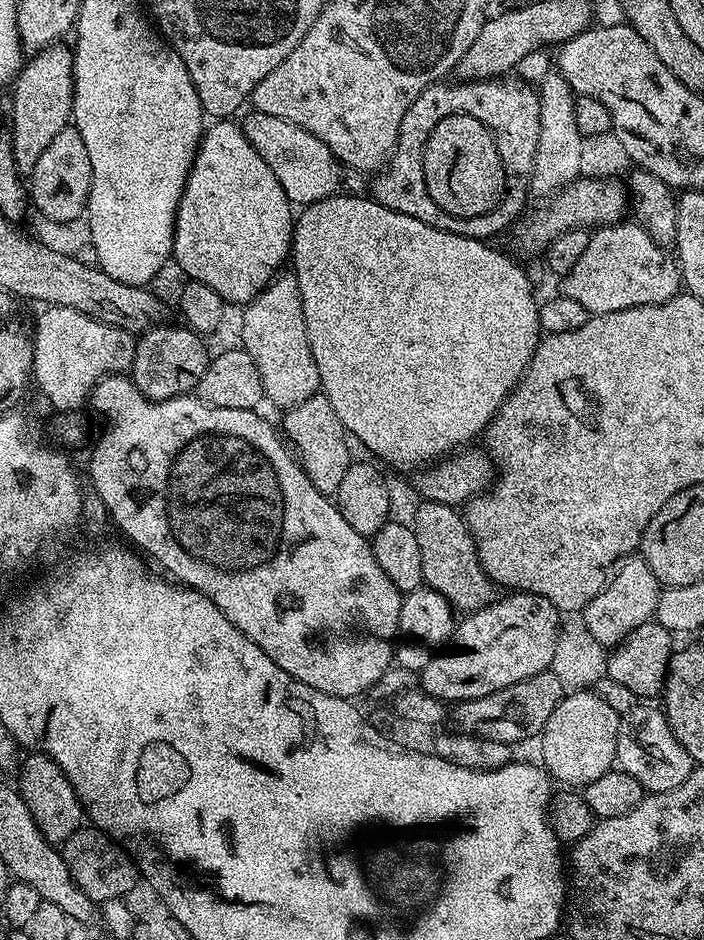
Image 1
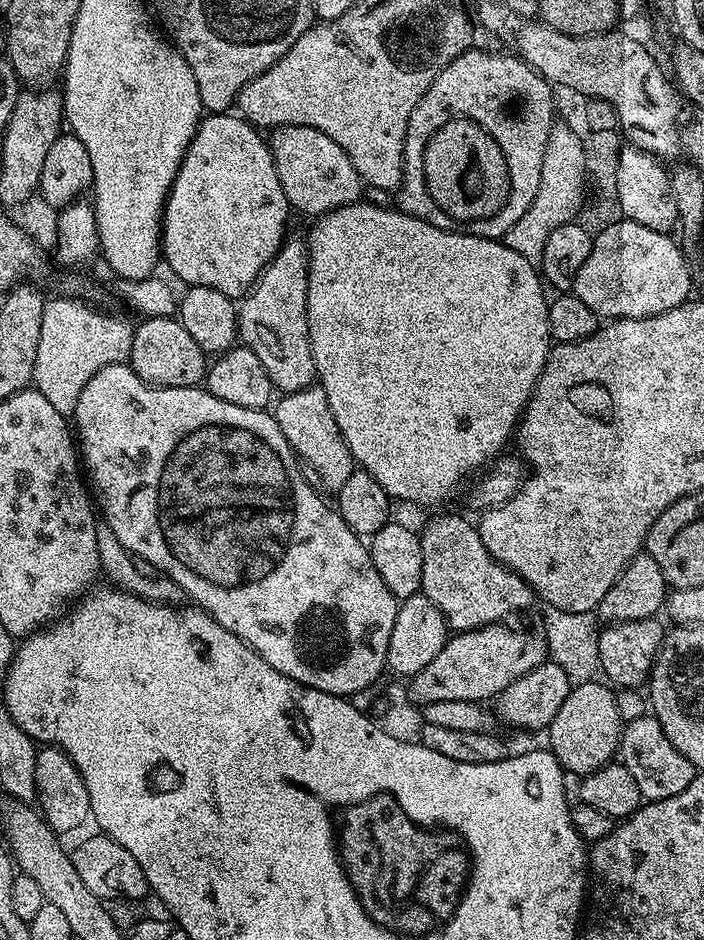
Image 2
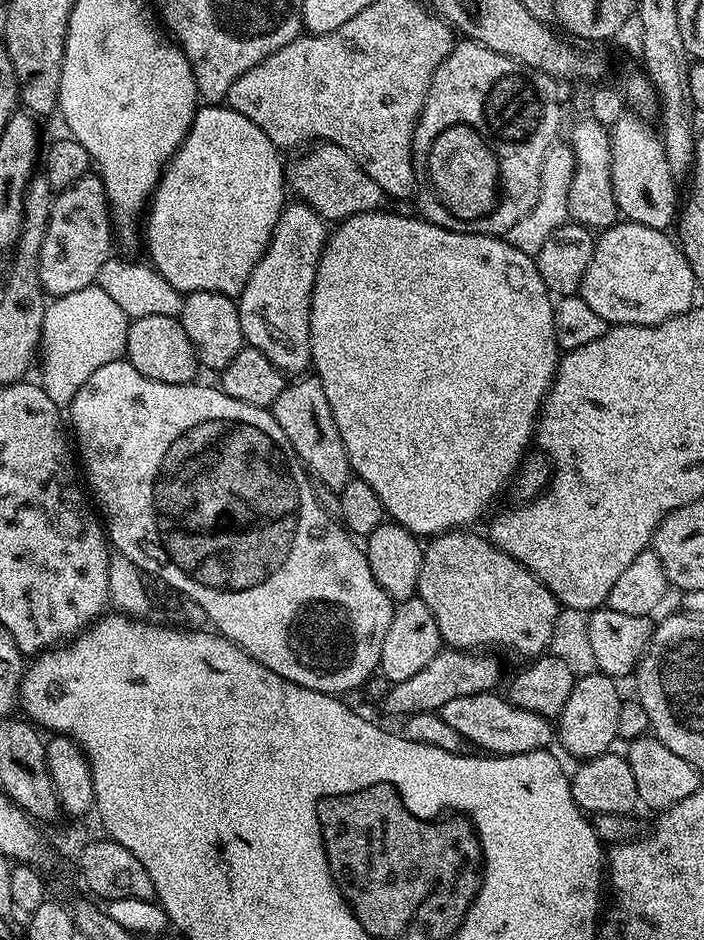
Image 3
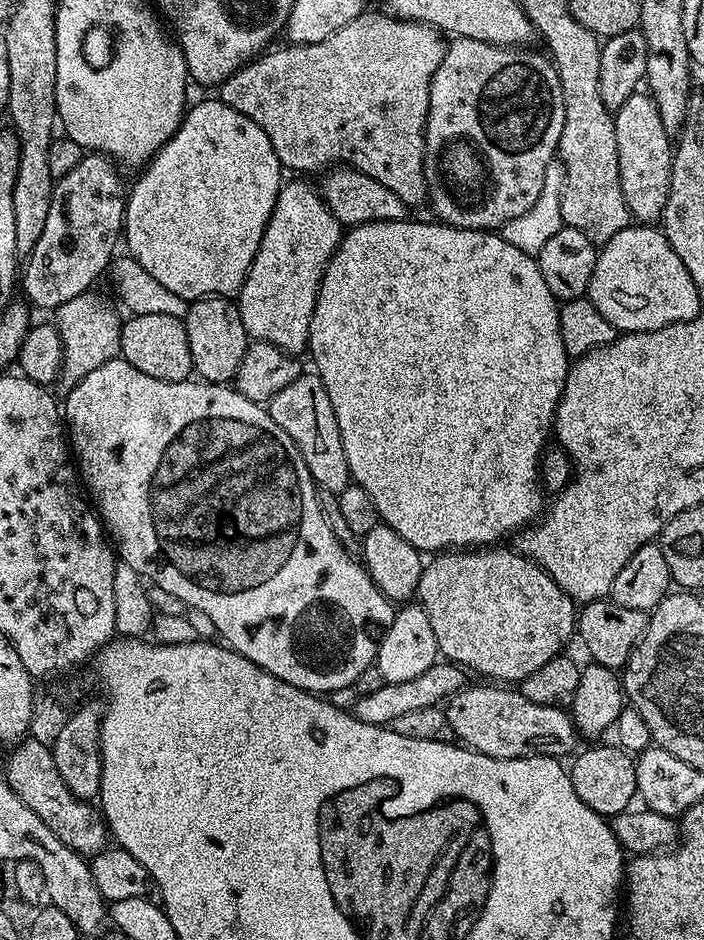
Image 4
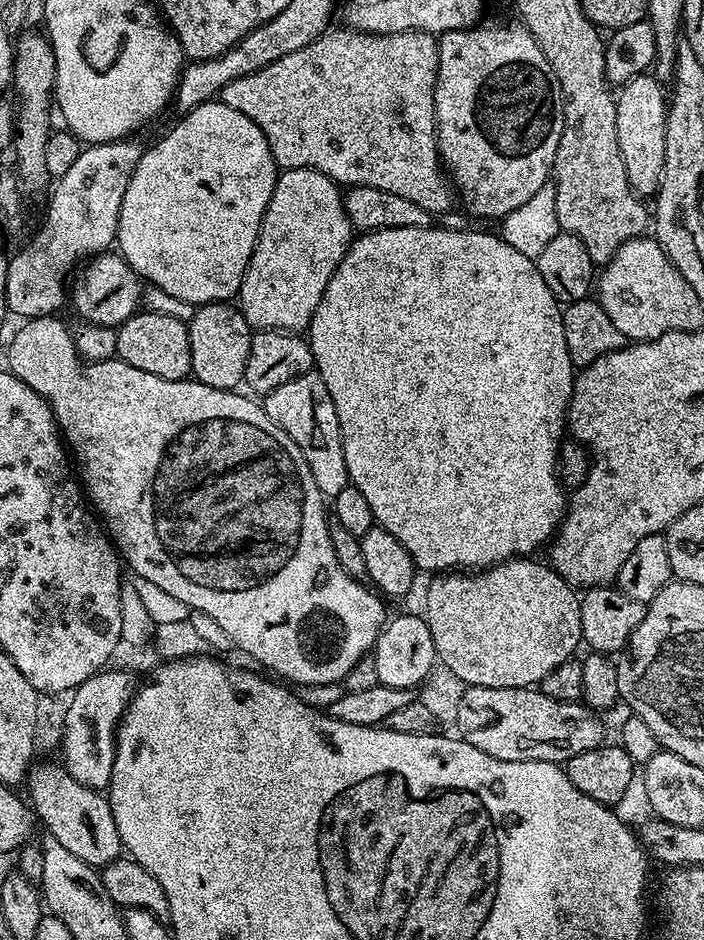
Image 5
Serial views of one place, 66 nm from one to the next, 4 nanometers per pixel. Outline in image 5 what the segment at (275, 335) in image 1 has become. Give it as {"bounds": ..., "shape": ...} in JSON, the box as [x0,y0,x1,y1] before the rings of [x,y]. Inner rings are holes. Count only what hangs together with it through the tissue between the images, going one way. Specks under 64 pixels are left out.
{"bounds":[238,168,354,333],"shape":[[[313,168],[283,169],[277,175],[274,194],[270,194],[270,202],[254,242],[254,254],[250,254],[238,293],[238,307],[248,325],[265,332],[303,333],[312,321],[314,310],[318,310],[318,302],[322,302],[322,294],[353,239],[354,229],[336,181]]]}

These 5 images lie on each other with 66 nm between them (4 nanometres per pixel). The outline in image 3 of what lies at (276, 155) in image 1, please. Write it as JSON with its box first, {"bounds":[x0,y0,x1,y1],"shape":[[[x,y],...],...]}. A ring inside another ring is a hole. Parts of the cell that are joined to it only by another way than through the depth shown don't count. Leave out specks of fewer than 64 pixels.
{"bounds":[286,142,386,222],"shape":[[[316,142],[308,150],[305,156],[300,156],[293,164],[287,165],[286,184],[291,191],[293,188],[300,195],[297,197],[310,205],[325,222],[339,222],[354,214],[374,212],[383,205],[380,203],[385,203],[386,197],[378,182],[374,182],[374,178],[370,178],[370,174],[366,174],[366,170],[358,166],[354,157],[346,150],[342,150],[342,146]]]}

